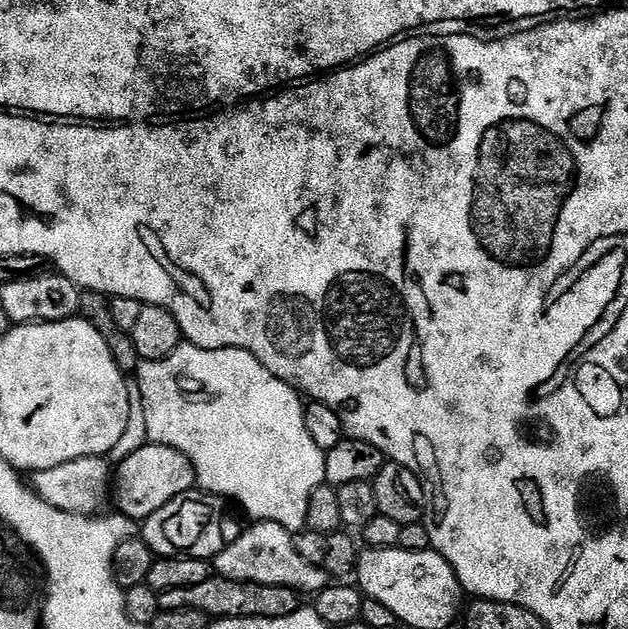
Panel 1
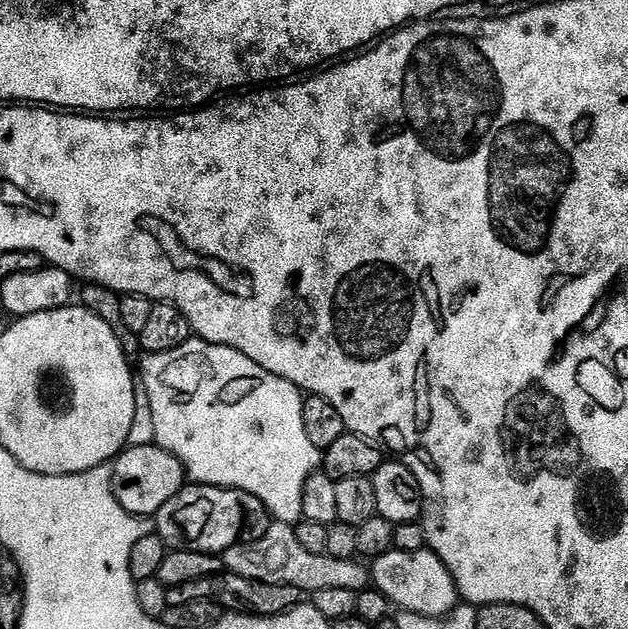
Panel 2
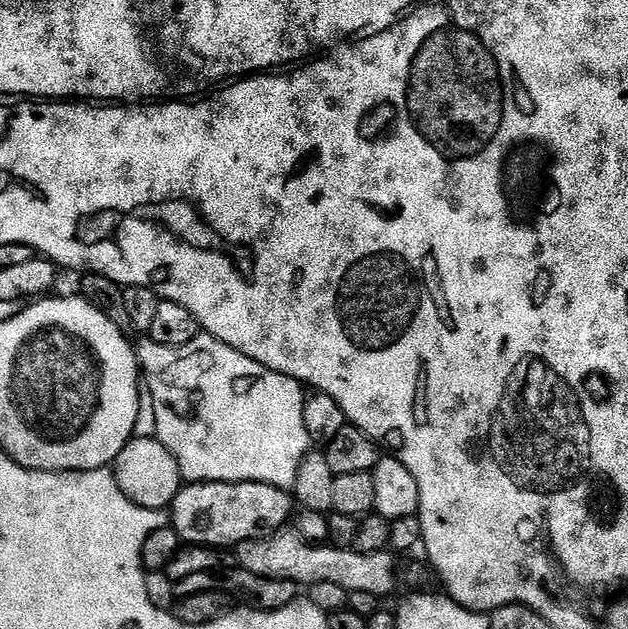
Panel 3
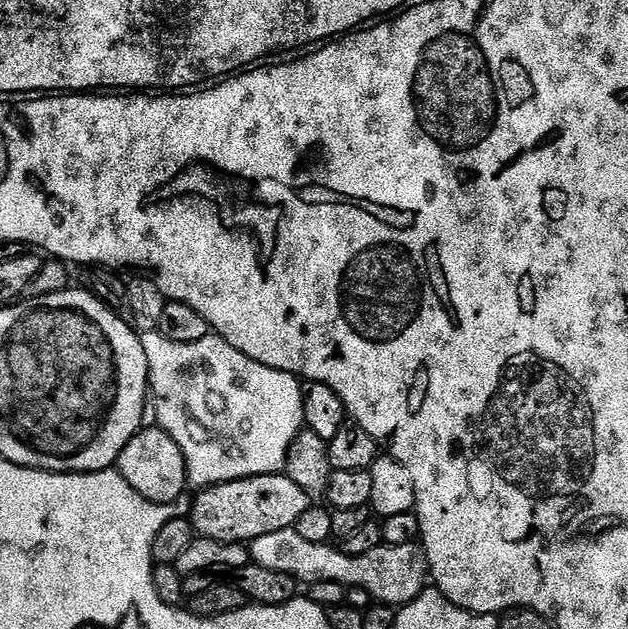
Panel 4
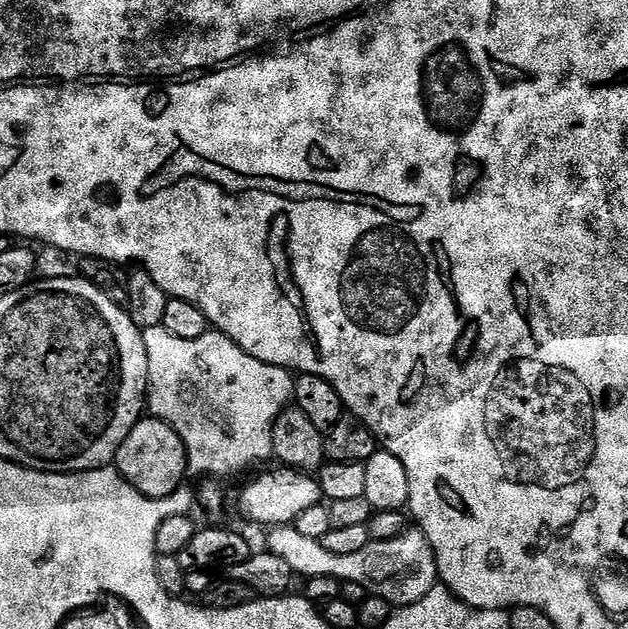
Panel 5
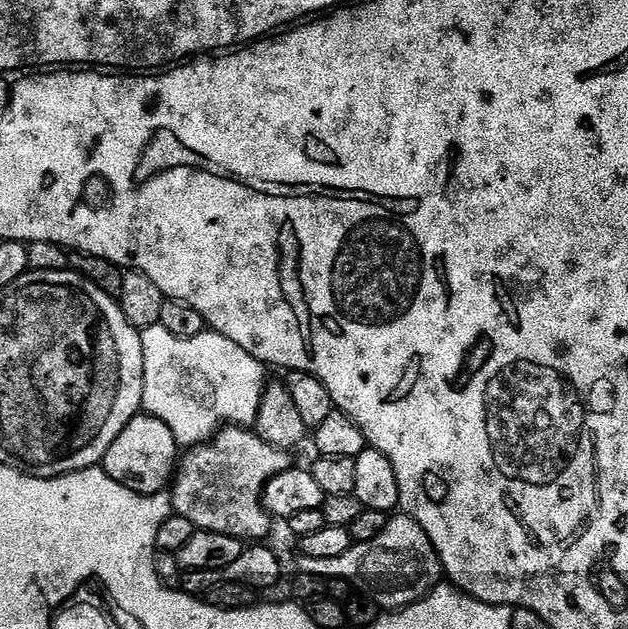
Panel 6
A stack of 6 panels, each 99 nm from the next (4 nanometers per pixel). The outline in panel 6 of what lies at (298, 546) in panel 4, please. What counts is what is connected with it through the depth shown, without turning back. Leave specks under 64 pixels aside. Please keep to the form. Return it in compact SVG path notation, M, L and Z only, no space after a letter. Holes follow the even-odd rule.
M407 514L391 517L382 534L370 542L356 542L349 552L338 558L315 560L304 556L298 566L300 572L335 578L341 576L352 581L363 595L378 602L381 610L409 608L424 596L429 596L445 575L436 547L430 542L426 530Z

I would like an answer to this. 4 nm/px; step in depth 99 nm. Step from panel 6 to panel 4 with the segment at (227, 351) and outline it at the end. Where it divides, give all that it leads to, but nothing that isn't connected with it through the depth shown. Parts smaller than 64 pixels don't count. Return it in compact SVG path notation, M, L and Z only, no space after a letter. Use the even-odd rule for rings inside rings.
M157 330L143 333L140 341L148 359L150 404L156 410L155 421L178 442L193 489L202 490L242 477L277 475L285 467L292 439L304 428L304 390L297 377L246 358L246 354L234 350L234 346L215 334L198 342L175 344Z

